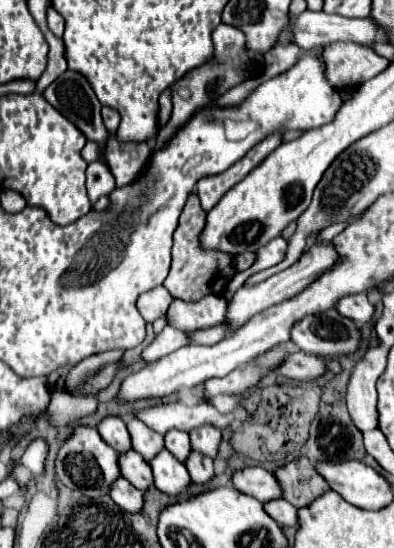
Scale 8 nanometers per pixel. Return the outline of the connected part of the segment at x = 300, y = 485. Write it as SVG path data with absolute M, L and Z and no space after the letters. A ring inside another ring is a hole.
M299 458L281 466L273 472L283 490L283 500L291 502L295 508L307 506L311 500L329 490L327 482L315 472L307 458Z

